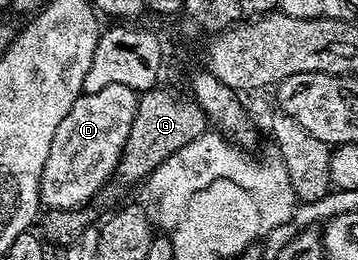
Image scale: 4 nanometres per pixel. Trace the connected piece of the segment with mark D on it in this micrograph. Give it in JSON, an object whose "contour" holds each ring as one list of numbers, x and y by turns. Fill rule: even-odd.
{"contour":[[114,85,105,87,105,91,83,93,69,107,69,115,61,119,61,127,53,135,45,171,41,171,39,199,47,209,86,206,87,200,114,178,125,139,129,139,129,127,133,127,133,115,137,115,138,102,136,90]]}

